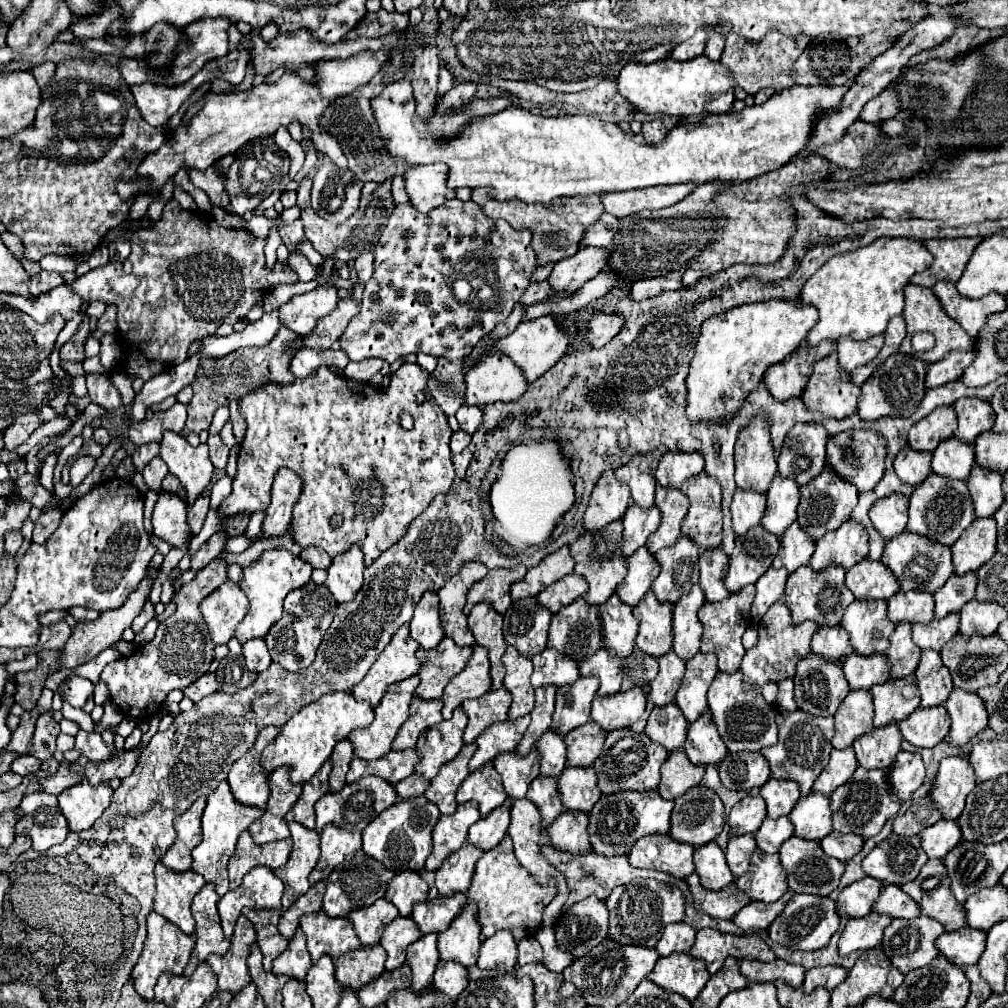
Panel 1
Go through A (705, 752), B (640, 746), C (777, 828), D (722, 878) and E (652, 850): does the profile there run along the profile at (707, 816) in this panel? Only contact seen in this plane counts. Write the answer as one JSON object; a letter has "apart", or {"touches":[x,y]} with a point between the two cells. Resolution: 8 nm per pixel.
{"A":"apart","B":"apart","C":"apart","D":{"touches":[705,844]},"E":{"touches":[681,841]}}

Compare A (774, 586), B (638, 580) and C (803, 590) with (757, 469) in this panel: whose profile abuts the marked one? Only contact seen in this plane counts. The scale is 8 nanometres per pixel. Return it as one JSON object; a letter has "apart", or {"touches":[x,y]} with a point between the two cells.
{"A":"apart","B":"apart","C":"apart"}

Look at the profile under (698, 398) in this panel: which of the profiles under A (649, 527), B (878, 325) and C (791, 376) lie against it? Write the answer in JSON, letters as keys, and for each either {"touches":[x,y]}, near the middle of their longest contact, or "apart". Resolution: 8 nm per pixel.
{"A":"apart","B":{"touches":[817,314]},"C":{"touches":[779,362]}}

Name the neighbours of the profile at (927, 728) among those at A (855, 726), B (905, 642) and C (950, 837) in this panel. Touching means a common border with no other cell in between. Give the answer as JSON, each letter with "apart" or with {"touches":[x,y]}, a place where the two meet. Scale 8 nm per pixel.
{"A":"apart","B":"apart","C":"apart"}

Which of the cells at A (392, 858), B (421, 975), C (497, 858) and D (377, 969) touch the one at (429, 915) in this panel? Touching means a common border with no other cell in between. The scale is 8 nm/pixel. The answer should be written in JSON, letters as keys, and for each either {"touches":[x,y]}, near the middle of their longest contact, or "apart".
{"A":"apart","B":{"touches":[429,932]},"C":{"touches":[464,900]},"D":"apart"}

